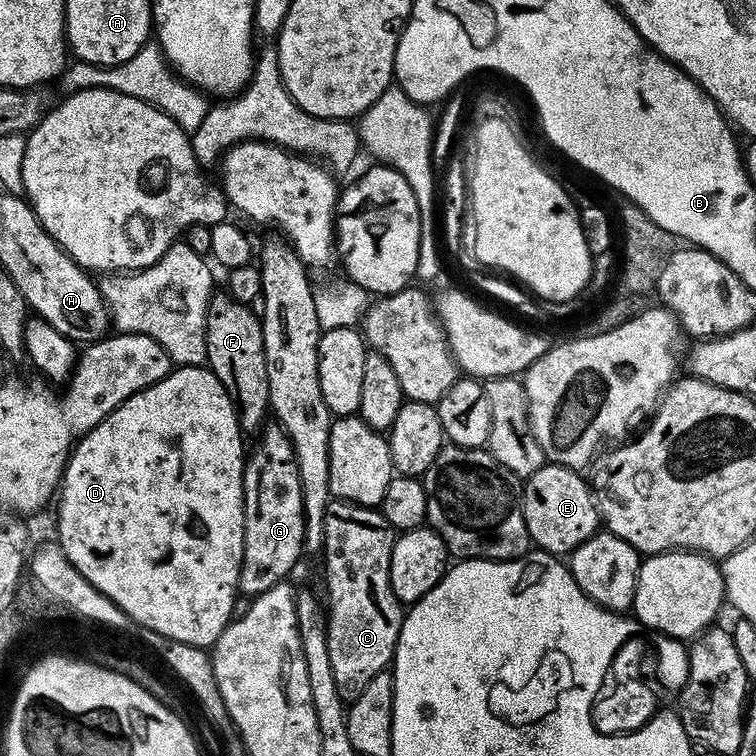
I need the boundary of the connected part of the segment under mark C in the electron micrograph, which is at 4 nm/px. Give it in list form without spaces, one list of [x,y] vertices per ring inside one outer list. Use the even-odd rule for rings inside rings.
[[[333,499],[326,506],[324,519],[324,580],[328,583],[326,598],[326,625],[328,627],[328,649],[330,666],[334,666],[334,682],[338,682],[338,694],[346,702],[354,701],[366,682],[393,663],[400,628],[404,625],[405,609],[390,586],[390,554],[398,533],[386,522],[386,518],[374,508],[363,508],[360,504],[348,504]]]

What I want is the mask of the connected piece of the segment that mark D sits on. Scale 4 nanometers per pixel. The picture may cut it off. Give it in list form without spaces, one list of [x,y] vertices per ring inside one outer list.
[[[180,366],[173,370],[166,378],[162,378],[154,386],[150,386],[146,390],[134,394],[126,402],[122,402],[122,406],[118,406],[112,411],[101,424],[94,426],[85,436],[80,437],[76,441],[72,454],[68,458],[68,464],[64,467],[64,479],[58,489],[60,509],[56,512],[57,534],[55,533],[55,535],[58,537],[58,543],[62,546],[66,558],[70,558],[70,562],[82,574],[82,578],[86,578],[86,582],[98,586],[98,590],[102,590],[102,594],[106,594],[106,598],[113,600],[128,615],[129,621],[133,625],[141,624],[141,629],[149,632],[157,632],[166,638],[174,638],[178,642],[186,642],[190,646],[198,646],[199,648],[208,650],[219,640],[222,630],[231,621],[231,607],[238,597],[240,563],[244,557],[244,465],[246,463],[246,447],[244,448],[243,439],[245,440],[245,437],[240,431],[240,423],[236,417],[236,407],[232,404],[230,394],[226,394],[222,382],[218,382],[218,378],[214,375],[212,369],[207,366]]]

